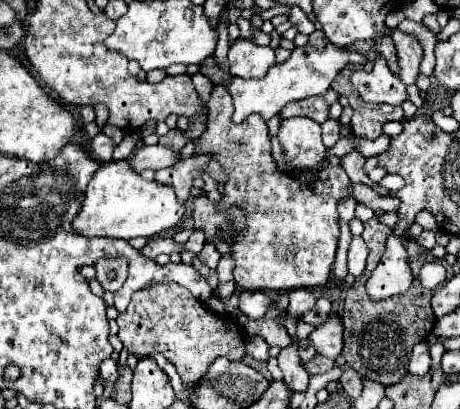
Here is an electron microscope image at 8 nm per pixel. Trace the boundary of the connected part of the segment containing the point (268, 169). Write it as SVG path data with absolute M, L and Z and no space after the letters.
M223 84L213 86L211 98L207 102L209 118L207 130L199 138L197 152L209 152L213 158L229 172L229 182L225 184L225 196L219 196L217 186L211 178L205 178L204 186L200 190L191 189L193 196L204 196L209 200L221 202L221 210L227 210L231 202L237 202L247 212L247 226L233 246L235 258L235 284L241 292L257 292L257 290L295 290L295 288L317 288L325 286L331 278L331 266L337 250L339 226L337 226L337 202L349 196L347 186L351 184L349 176L341 166L327 166L323 170L311 170L307 174L285 174L275 170L271 158L271 138L267 132L267 124L261 122L259 114L251 114L245 122L235 124L231 120L233 114L233 100L231 94Z

